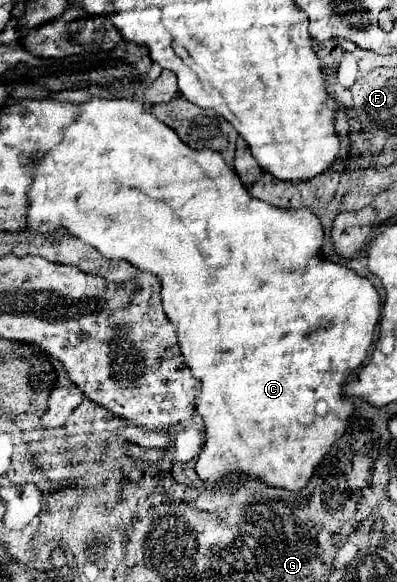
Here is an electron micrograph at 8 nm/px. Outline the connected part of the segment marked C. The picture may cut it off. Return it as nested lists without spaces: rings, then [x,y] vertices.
[[[91,98],[89,102],[79,104],[79,110],[81,114],[75,120],[75,124],[67,128],[63,142],[57,144],[51,152],[47,152],[47,156],[35,158],[35,170],[33,170],[35,176],[31,188],[27,226],[31,230],[39,230],[45,234],[65,230],[67,234],[97,248],[105,258],[127,260],[139,270],[147,270],[161,280],[163,308],[169,320],[177,324],[179,348],[187,360],[187,366],[191,368],[193,376],[201,380],[201,396],[197,400],[197,412],[205,422],[205,444],[199,452],[195,470],[197,476],[203,480],[203,484],[215,486],[233,474],[235,476],[245,474],[249,478],[261,480],[271,488],[281,488],[289,492],[303,490],[309,484],[315,468],[329,454],[331,446],[347,432],[349,418],[355,412],[355,404],[343,398],[343,382],[357,366],[361,366],[361,362],[367,358],[369,346],[373,344],[375,324],[381,314],[381,298],[377,288],[367,278],[357,276],[351,268],[335,264],[333,260],[321,256],[325,232],[319,218],[309,208],[301,208],[299,212],[279,210],[271,208],[263,200],[251,198],[247,188],[235,174],[235,170],[223,162],[217,150],[189,148],[167,124],[157,120],[143,102],[125,98],[123,100]]]

